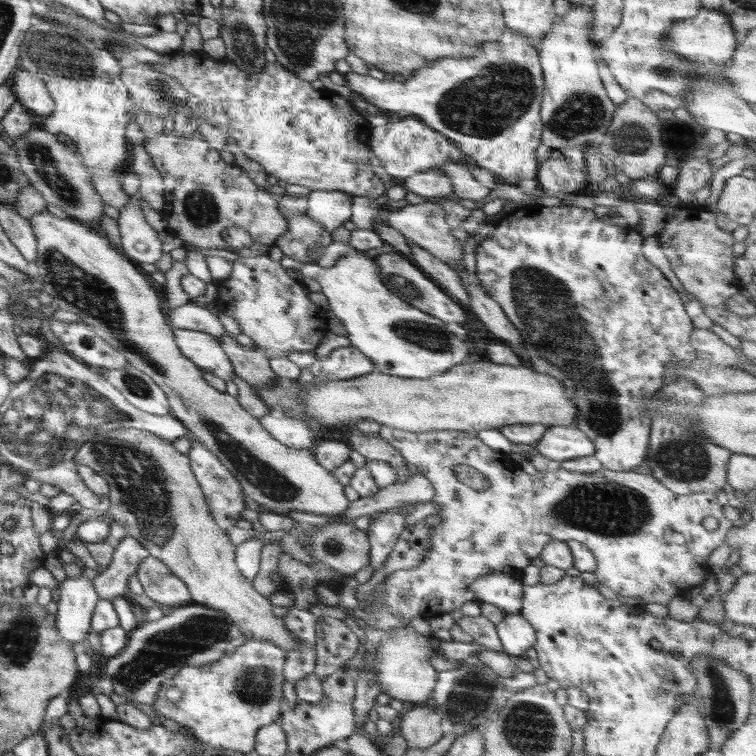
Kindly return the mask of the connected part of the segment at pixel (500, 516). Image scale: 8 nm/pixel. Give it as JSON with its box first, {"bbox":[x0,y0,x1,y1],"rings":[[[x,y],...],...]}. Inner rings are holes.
{"bbox":[359,425,736,625],"rings":[[[380,425],[379,436],[386,440],[391,446],[394,446],[407,462],[416,465],[418,472],[423,473],[423,475],[432,483],[435,495],[431,502],[438,505],[438,515],[440,515],[440,518],[442,519],[441,524],[433,526],[429,538],[430,548],[427,548],[427,551],[423,554],[422,562],[419,562],[418,566],[393,572],[381,582],[381,584],[368,588],[366,597],[363,600],[359,600],[359,609],[366,608],[378,598],[386,600],[389,612],[406,625],[410,623],[411,618],[422,616],[428,620],[431,617],[434,618],[434,616],[438,614],[448,614],[449,612],[452,612],[452,610],[459,610],[465,602],[478,601],[476,595],[469,589],[469,584],[472,584],[473,580],[476,580],[485,574],[504,573],[515,578],[520,577],[521,571],[526,568],[534,558],[540,556],[544,546],[552,541],[578,541],[585,544],[592,551],[597,562],[593,573],[597,576],[600,583],[608,586],[608,588],[611,588],[614,592],[617,592],[622,596],[639,598],[644,603],[656,602],[658,604],[667,605],[674,597],[683,595],[689,588],[696,587],[697,585],[700,586],[706,576],[711,574],[712,570],[710,564],[708,564],[708,557],[723,543],[723,539],[726,538],[728,530],[736,525],[723,516],[724,506],[718,503],[715,492],[679,495],[674,491],[668,490],[668,488],[661,482],[658,482],[653,476],[635,471],[615,471],[603,466],[600,470],[593,473],[581,473],[560,468],[553,472],[537,471],[536,474],[532,476],[520,470],[519,464],[510,456],[502,454],[502,452],[493,451],[484,445],[475,432],[434,430],[429,432],[410,433],[404,430],[390,429],[389,426],[386,425]],[[456,465],[468,465],[479,470],[480,473],[486,475],[489,487],[486,490],[478,490],[462,484],[455,477],[455,472],[451,469]],[[708,517],[713,517],[718,521],[719,525],[716,530],[708,531],[702,525],[702,521]]]}

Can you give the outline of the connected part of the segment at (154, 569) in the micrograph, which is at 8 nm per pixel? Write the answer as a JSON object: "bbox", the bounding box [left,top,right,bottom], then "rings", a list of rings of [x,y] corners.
{"bbox":[135,557,191,607],"rings":[[[146,557],[135,572],[144,592],[160,604],[178,607],[191,604],[191,596],[186,584],[156,557]]]}

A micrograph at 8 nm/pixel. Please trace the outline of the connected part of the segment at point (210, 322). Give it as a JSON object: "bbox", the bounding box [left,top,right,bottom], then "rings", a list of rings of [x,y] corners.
{"bbox":[165,302,230,338],"rings":[[[189,302],[171,311],[169,306],[165,306],[165,313],[168,317],[168,322],[171,321],[171,326],[174,329],[184,328],[205,332],[217,338],[230,335],[222,326],[218,317],[212,315],[206,307],[198,306],[196,303]]]}

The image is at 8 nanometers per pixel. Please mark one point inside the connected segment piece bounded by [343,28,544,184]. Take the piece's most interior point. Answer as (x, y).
(490, 104)

